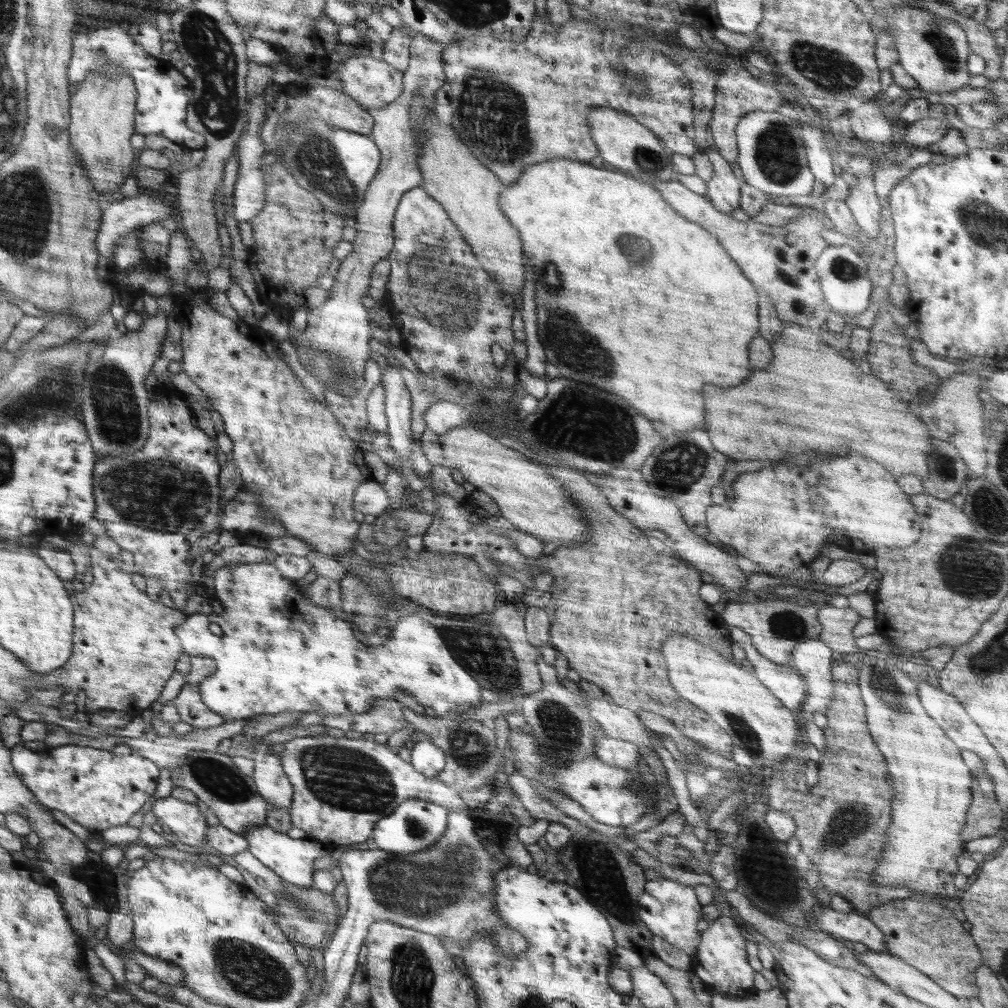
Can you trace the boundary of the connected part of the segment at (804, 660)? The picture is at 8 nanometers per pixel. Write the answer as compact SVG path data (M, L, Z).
M819 636L798 641L792 651L792 666L803 676L805 689L810 698L806 697L806 710L824 710L831 705L834 698L831 668L837 660L834 651Z

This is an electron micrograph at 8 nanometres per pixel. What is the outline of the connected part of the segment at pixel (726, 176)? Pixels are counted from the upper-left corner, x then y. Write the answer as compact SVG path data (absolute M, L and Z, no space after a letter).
M707 150L709 161L714 165L714 176L707 182L705 196L722 214L734 215L739 208L740 184L729 162L718 150Z

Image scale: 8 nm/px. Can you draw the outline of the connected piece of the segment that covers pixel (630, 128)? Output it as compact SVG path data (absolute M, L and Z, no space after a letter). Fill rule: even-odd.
M594 108L587 116L592 140L597 146L600 158L604 158L614 168L620 168L639 181L653 184L673 179L671 153L648 128L623 111L610 108Z

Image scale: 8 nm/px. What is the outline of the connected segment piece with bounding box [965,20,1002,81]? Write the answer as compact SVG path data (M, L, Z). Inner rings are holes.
M972 20L968 21L965 30L970 52L982 56L986 61L983 75L990 81L1002 79L1002 53L995 44L993 33L987 30L983 24L976 24Z

